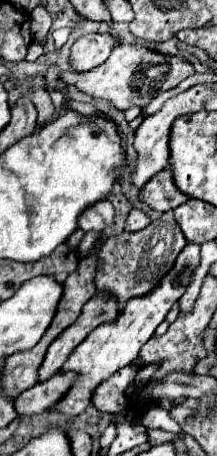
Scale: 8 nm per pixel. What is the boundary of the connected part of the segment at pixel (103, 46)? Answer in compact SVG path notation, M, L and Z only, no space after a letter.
M110 32L82 36L72 46L72 54L70 54L72 66L78 72L92 70L102 62L106 62L106 58L110 56L110 50L114 50L112 46L118 46L118 44L120 44L120 38Z

